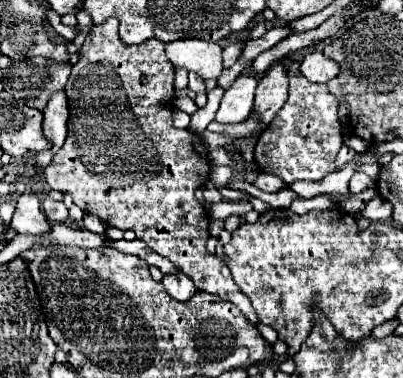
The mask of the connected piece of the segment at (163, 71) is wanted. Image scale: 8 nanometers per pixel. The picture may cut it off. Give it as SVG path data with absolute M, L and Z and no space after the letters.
M108 18L106 22L90 28L78 56L80 58L72 66L72 74L64 88L70 108L68 136L44 172L48 186L70 194L78 208L86 214L98 216L108 226L134 230L150 250L168 258L180 272L194 280L198 290L218 294L222 300L236 304L242 314L256 324L256 312L250 300L240 292L240 288L236 288L226 264L216 254L206 250L206 242L210 238L210 214L202 208L194 194L206 184L210 174L208 150L202 138L194 138L194 132L172 124L170 106L174 100L174 68L166 58L164 44L150 38L138 46L124 46L118 38L118 20Z

